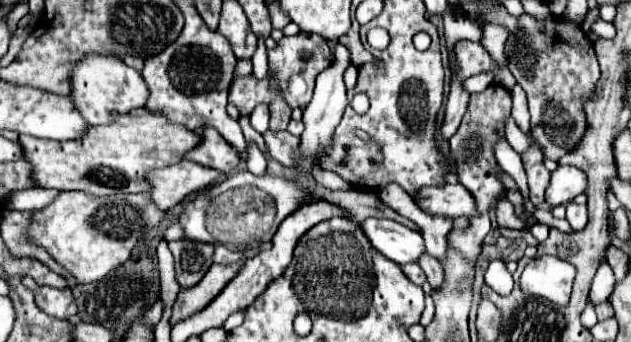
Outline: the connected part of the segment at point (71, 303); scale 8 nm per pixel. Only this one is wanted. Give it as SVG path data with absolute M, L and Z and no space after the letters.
M30 276L22 278L22 284L34 292L36 306L42 312L48 312L48 316L58 320L68 320L78 312L74 296L70 296L70 290L56 290L50 286L38 286Z

